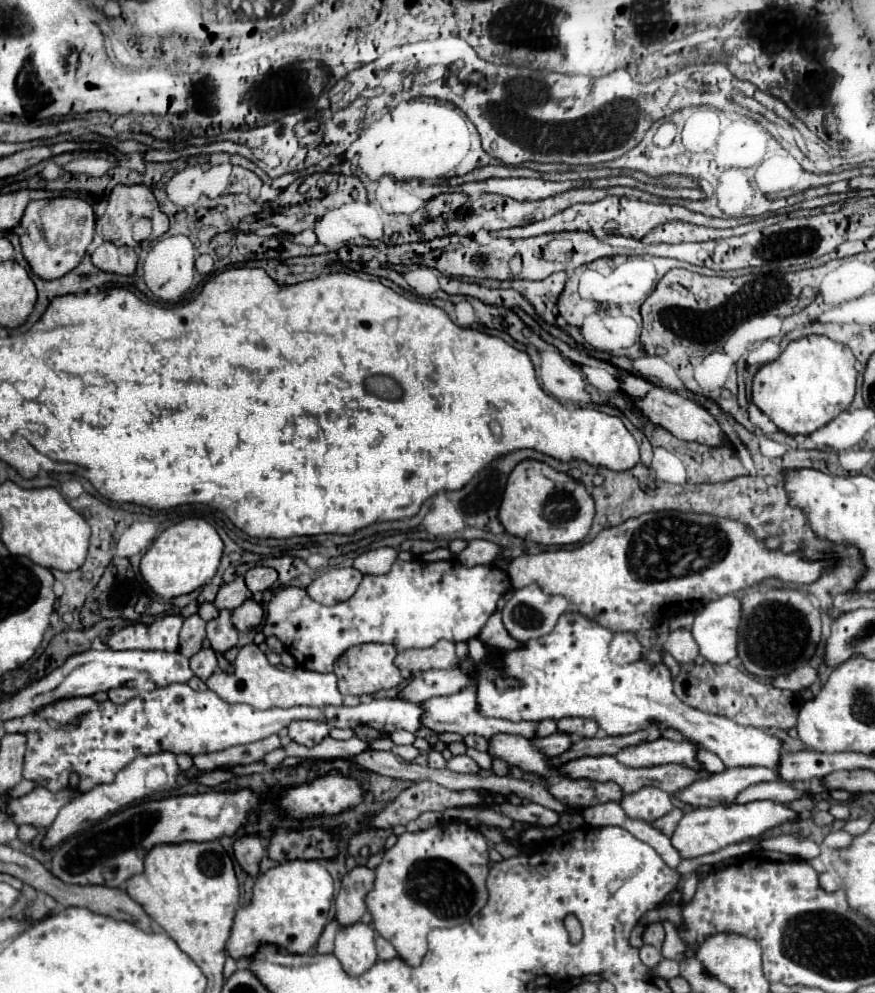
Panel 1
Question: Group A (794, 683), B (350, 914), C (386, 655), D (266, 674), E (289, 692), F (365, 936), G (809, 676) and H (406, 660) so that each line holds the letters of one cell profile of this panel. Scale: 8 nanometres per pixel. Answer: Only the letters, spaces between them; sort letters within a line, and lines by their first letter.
A G
B
C
D E
F
H

